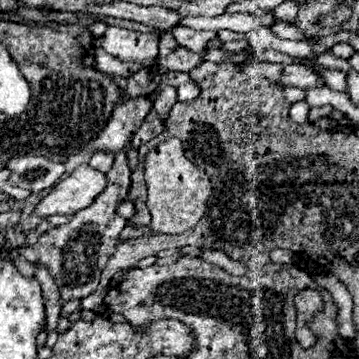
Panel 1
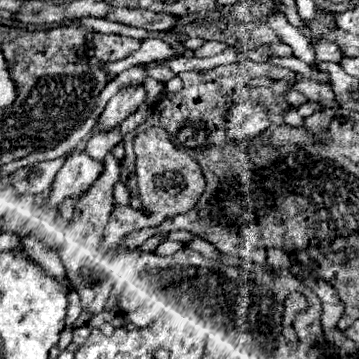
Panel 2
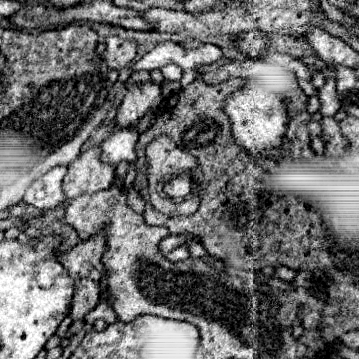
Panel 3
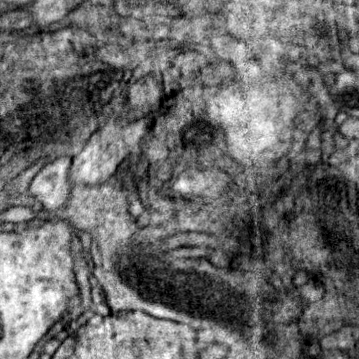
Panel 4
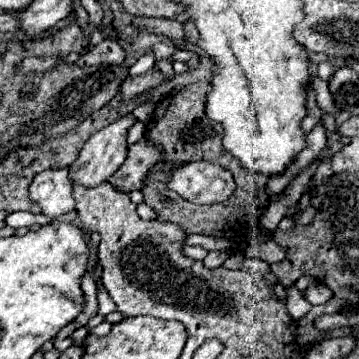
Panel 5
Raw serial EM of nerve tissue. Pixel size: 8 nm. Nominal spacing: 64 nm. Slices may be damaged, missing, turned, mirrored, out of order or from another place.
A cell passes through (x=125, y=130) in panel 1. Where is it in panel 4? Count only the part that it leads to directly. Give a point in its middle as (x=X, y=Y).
(x=148, y=90)

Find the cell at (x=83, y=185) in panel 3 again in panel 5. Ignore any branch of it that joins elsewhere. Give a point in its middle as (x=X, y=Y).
(x=105, y=152)

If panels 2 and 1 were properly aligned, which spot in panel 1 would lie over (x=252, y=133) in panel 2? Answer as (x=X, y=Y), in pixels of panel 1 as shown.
(x=260, y=134)

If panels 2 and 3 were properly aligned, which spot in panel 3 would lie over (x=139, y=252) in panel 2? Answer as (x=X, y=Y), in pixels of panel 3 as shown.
(x=146, y=258)

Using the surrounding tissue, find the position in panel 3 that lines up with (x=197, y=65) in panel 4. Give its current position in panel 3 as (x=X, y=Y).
(x=201, y=62)

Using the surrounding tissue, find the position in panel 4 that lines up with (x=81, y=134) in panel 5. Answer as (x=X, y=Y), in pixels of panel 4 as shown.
(x=89, y=126)

